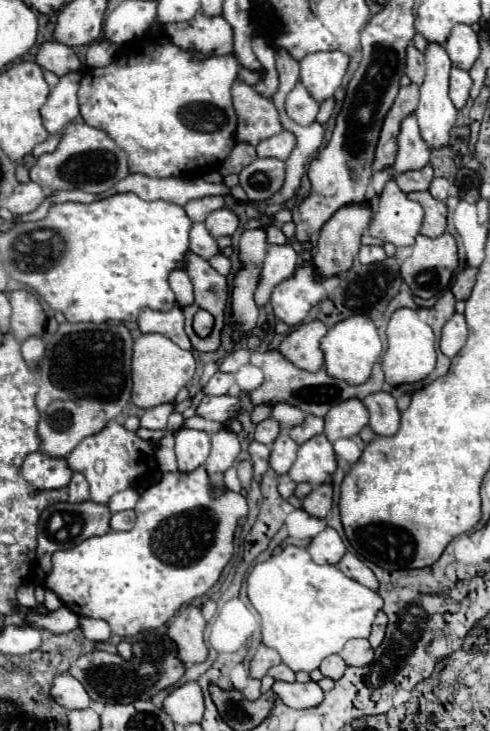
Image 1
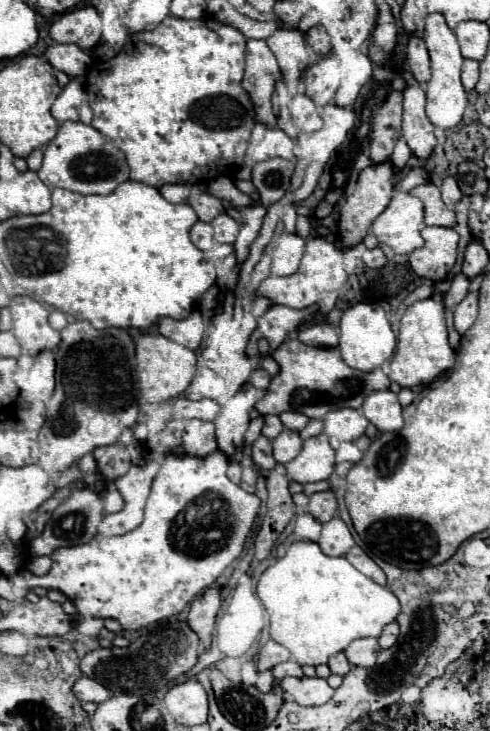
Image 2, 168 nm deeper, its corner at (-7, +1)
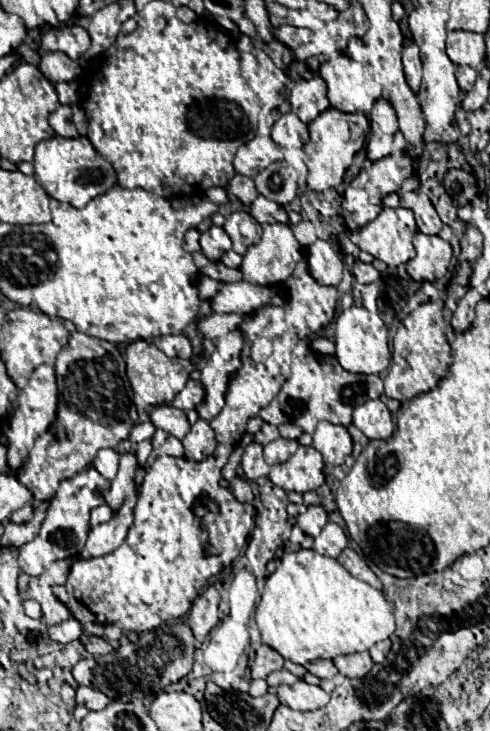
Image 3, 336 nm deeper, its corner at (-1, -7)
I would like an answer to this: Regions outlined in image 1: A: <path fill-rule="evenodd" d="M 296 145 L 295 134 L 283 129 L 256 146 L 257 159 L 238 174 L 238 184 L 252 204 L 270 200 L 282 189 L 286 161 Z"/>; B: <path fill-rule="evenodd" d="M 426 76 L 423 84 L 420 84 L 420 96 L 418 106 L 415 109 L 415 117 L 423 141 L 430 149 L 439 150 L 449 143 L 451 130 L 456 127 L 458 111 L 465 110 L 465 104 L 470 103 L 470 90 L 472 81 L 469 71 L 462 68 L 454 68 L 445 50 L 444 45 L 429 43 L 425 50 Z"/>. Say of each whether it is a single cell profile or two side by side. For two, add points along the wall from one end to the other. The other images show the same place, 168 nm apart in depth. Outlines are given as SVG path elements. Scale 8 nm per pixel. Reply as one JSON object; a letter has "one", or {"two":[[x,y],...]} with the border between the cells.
{"A":{"two":[[257,157],[270,156],[285,161]]},"B":{"two":[[451,66],[447,94],[452,104],[458,110]]}}

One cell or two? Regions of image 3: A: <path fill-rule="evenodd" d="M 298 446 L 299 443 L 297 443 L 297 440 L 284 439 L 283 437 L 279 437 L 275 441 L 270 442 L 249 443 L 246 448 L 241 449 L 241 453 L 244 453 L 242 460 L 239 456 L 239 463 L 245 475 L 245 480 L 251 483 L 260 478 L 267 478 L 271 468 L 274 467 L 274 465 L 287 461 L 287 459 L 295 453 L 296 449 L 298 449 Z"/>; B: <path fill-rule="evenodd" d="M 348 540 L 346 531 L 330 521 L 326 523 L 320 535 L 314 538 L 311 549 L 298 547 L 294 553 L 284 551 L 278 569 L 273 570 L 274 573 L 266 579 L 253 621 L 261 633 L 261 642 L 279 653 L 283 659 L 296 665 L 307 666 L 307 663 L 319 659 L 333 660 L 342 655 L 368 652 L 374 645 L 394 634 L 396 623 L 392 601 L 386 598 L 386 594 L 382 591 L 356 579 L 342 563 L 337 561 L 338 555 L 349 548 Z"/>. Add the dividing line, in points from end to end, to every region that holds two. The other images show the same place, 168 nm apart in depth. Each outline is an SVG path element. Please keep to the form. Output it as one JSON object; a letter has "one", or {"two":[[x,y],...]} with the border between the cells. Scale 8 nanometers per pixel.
{"A":{"two":[[263,443],[262,457],[270,468]]},"B":{"two":[[311,547],[320,554],[336,558]]}}

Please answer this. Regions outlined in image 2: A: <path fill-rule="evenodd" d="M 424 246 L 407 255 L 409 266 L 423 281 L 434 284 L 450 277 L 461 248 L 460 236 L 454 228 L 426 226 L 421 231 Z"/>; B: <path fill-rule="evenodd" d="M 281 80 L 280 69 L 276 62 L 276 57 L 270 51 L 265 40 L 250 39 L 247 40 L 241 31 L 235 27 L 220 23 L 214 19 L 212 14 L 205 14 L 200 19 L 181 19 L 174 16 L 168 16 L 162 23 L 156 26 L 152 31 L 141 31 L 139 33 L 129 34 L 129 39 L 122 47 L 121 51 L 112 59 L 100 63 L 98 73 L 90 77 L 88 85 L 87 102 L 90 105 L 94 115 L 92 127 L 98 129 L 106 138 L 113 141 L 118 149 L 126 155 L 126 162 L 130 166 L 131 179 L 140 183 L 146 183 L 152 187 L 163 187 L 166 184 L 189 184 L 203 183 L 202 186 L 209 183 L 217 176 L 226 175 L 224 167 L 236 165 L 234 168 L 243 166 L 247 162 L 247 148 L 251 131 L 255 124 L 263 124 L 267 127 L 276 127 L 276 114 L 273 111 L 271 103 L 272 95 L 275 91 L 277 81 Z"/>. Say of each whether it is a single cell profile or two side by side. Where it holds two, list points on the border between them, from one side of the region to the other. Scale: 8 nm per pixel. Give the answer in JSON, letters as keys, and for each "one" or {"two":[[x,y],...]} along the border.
{"A":"one","B":{"two":[[247,40],[245,44],[244,70],[240,85],[252,103],[254,120],[257,123]]}}

